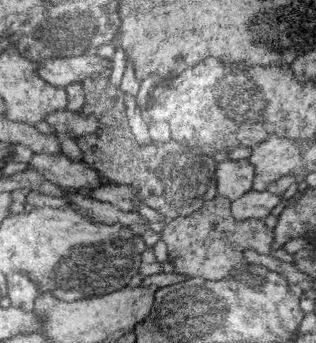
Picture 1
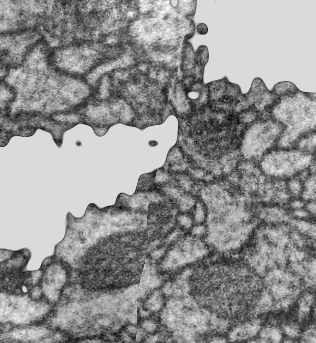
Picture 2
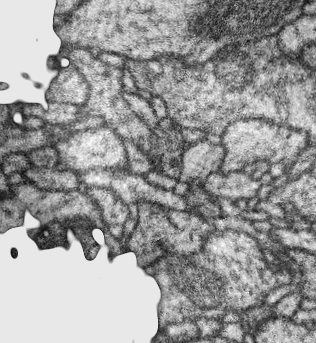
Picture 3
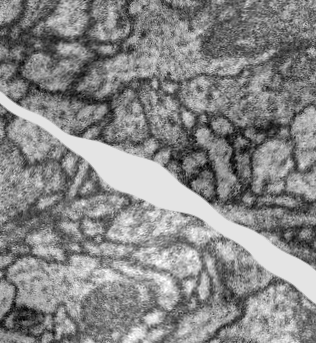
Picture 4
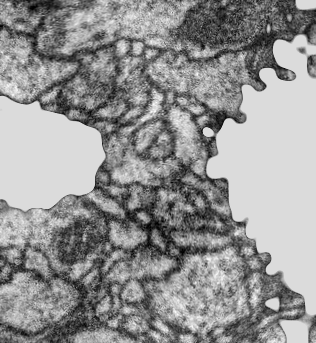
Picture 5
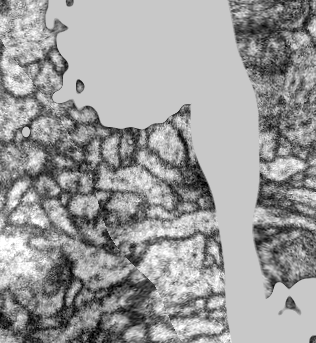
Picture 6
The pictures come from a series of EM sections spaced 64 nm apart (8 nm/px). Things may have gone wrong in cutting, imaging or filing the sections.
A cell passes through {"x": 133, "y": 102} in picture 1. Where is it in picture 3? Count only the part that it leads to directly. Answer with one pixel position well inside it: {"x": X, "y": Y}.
{"x": 139, "y": 106}

